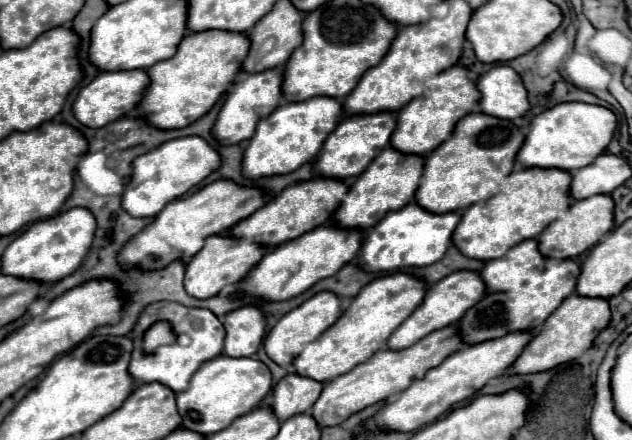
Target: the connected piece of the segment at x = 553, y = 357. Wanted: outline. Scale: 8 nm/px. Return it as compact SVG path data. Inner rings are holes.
M568 296L554 314L548 316L542 330L534 334L534 338L524 346L520 356L514 360L512 368L516 374L538 374L552 370L560 364L572 362L582 352L586 352L600 330L604 330L610 324L610 306L604 298L580 298L580 296Z

